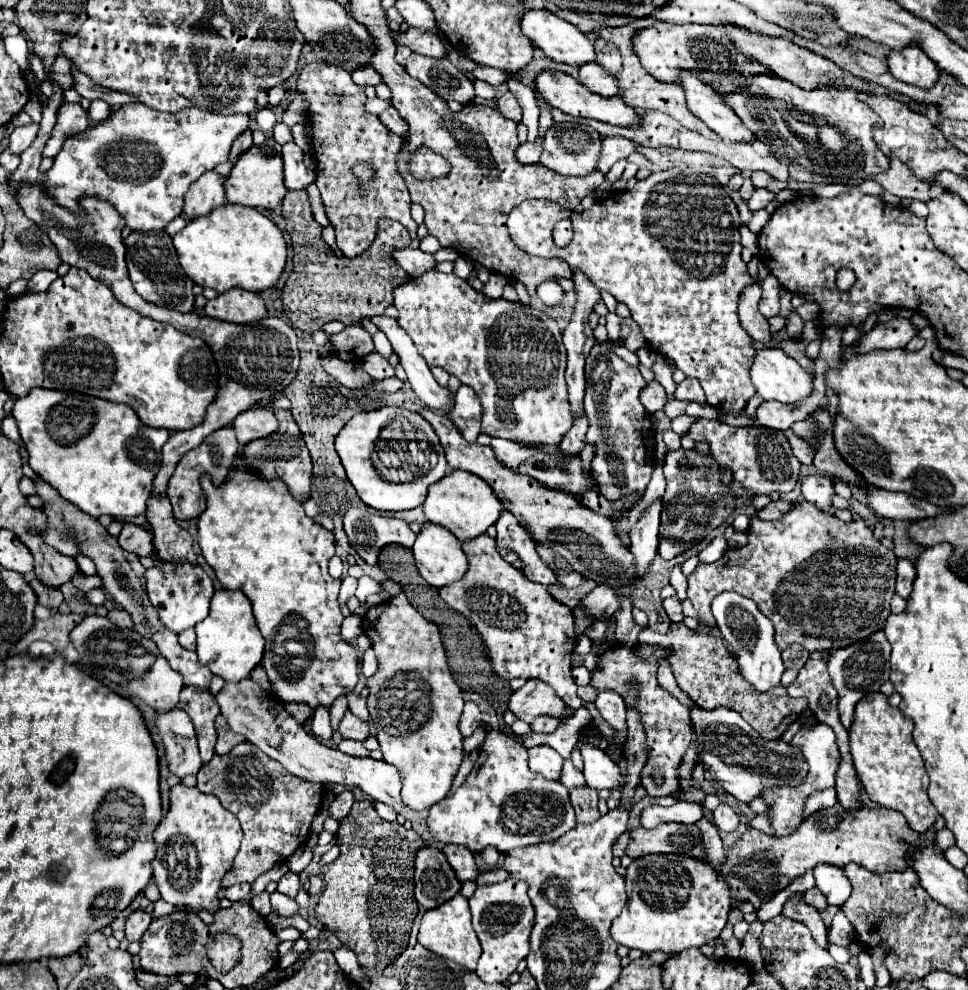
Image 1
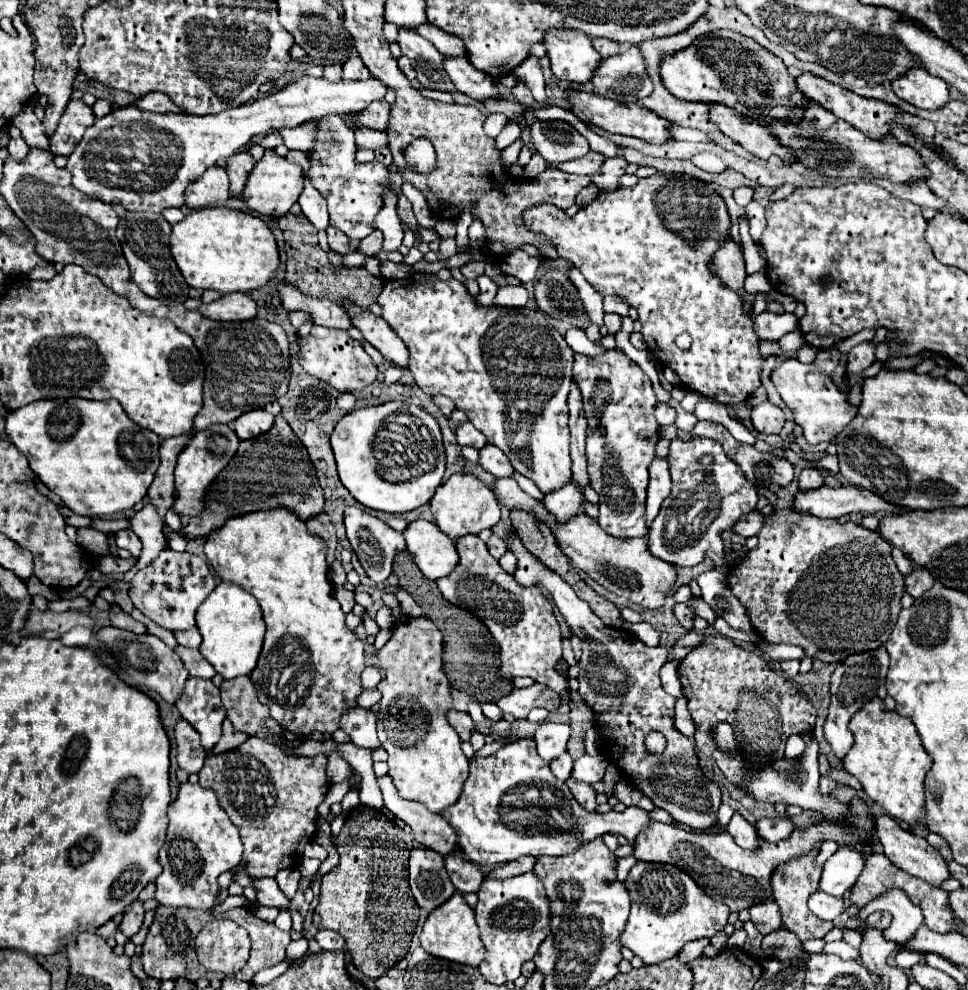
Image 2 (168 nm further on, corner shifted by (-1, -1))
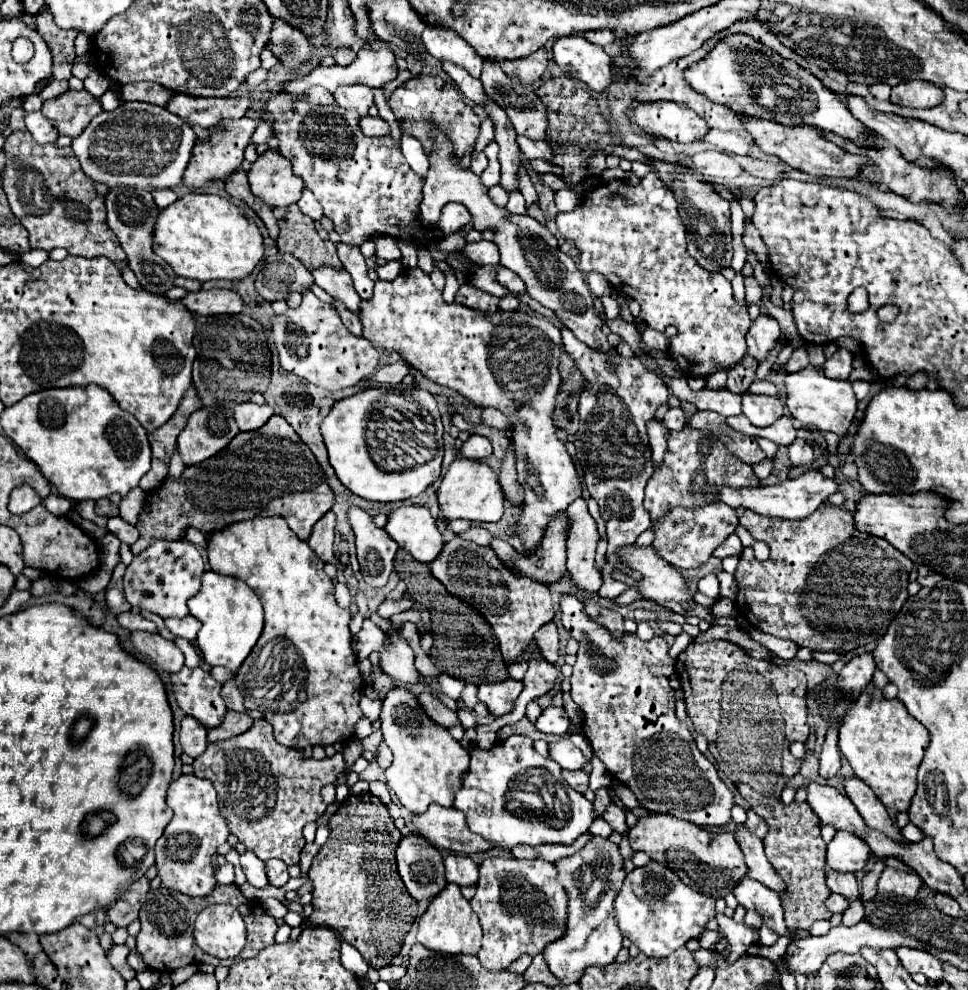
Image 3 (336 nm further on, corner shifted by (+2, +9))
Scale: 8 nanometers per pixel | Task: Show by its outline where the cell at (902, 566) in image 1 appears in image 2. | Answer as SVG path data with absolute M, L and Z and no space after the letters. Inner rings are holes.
M916 568L910 576L904 578L906 582L906 590L914 596L914 598L920 598L926 590L932 588L934 584L934 578L930 576L930 572L926 568Z

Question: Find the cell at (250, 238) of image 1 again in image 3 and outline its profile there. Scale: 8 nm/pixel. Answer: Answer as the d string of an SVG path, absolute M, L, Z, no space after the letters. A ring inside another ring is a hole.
M185 194L167 210L161 210L155 224L155 254L159 254L175 270L177 276L205 280L243 280L263 258L263 236L251 218L245 218L243 210L229 204L227 198L211 194Z

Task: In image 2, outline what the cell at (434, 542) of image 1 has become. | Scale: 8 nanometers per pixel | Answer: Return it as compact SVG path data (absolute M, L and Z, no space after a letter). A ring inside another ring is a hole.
M414 520L402 532L406 538L406 550L428 580L448 576L458 562L454 542L428 520Z

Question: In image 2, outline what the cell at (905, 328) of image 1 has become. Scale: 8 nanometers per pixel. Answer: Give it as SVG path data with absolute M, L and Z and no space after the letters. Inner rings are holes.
M864 342L864 344L858 344L856 348L852 348L852 350L848 352L846 372L848 372L848 374L864 372L864 370L874 362L874 352L876 352L876 346L870 344L870 342Z

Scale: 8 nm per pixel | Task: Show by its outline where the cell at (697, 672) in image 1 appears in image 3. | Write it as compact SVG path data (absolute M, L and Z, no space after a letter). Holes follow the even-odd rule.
M711 640L711 642L707 642L707 644L695 644L695 642L691 642L691 644L687 646L687 650L677 656L675 672L677 672L679 682L681 682L683 698L685 698L685 704L687 704L687 716L689 716L689 720L691 720L691 724L693 724L693 730L695 730L697 734L701 734L701 736L707 738L707 742L709 742L709 752L711 752L713 758L717 760L719 770L737 786L739 794L741 794L741 796L751 804L751 808L753 808L759 816L763 816L763 818L767 820L767 824L769 824L769 834L763 838L763 844L765 844L767 860L771 862L771 866L775 868L775 872L777 872L777 874L783 878L783 882L785 882L785 890L781 892L781 900L783 900L785 924L787 924L789 932L795 934L797 930L807 930L807 928L811 928L817 920L829 920L829 918L831 918L831 912L829 912L829 910L825 908L825 904L823 904L825 898L831 894L831 890L829 890L829 886L827 886L827 882L825 882L825 878L827 878L827 876L825 876L825 842L823 842L823 838L821 838L821 822L819 822L819 818L815 816L815 812L811 810L811 806L809 806L807 802L803 802L803 804L795 804L795 802L793 802L791 806L785 806L785 804L781 802L781 790L783 790L785 782L787 782L793 774L797 774L797 772L799 772L799 766L801 766L801 760L797 760L797 758L791 756L789 744L795 742L795 740L805 742L807 736L809 736L809 732L811 732L811 730L809 730L809 724L807 724L807 678L805 678L805 672L801 672L799 668L795 668L795 666L791 666L791 664L777 666L777 664L773 664L773 662L769 662L769 660L755 660L755 658L753 658L751 654L747 654L741 646L737 646L737 644L729 642L729 640Z

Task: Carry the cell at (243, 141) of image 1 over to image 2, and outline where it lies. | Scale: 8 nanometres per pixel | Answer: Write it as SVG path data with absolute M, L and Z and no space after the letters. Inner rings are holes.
M238 152L228 160L226 170L228 170L228 176L230 176L232 196L242 198L242 186L246 184L246 178L248 178L252 168L254 168L254 160L252 160L250 152Z

